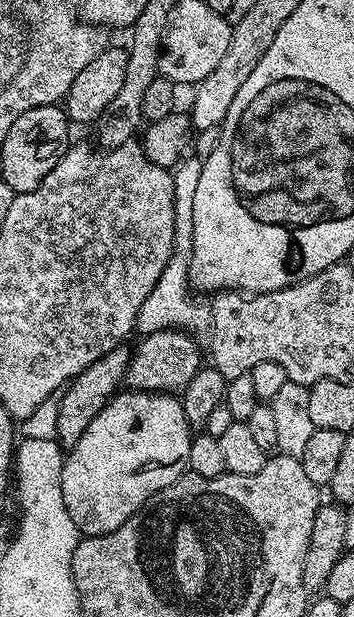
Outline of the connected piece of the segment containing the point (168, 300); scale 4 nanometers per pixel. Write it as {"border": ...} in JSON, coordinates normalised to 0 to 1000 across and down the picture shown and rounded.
{"border":[[[554,251],[525,253],[500,263],[486,276],[494,303],[494,387],[489,412],[449,446],[449,459],[427,472],[393,501],[384,538],[407,543],[452,533],[506,533],[548,549],[579,549],[602,536],[602,502],[568,488],[542,488],[534,454],[534,415],[545,405],[545,337],[551,335],[551,301],[562,298],[562,284],[573,284],[571,256]]]}

